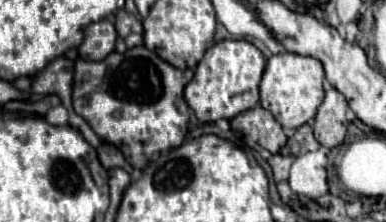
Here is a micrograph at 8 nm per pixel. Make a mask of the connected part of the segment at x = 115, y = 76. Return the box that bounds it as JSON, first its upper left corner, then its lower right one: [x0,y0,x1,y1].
[74,45,192,169]

